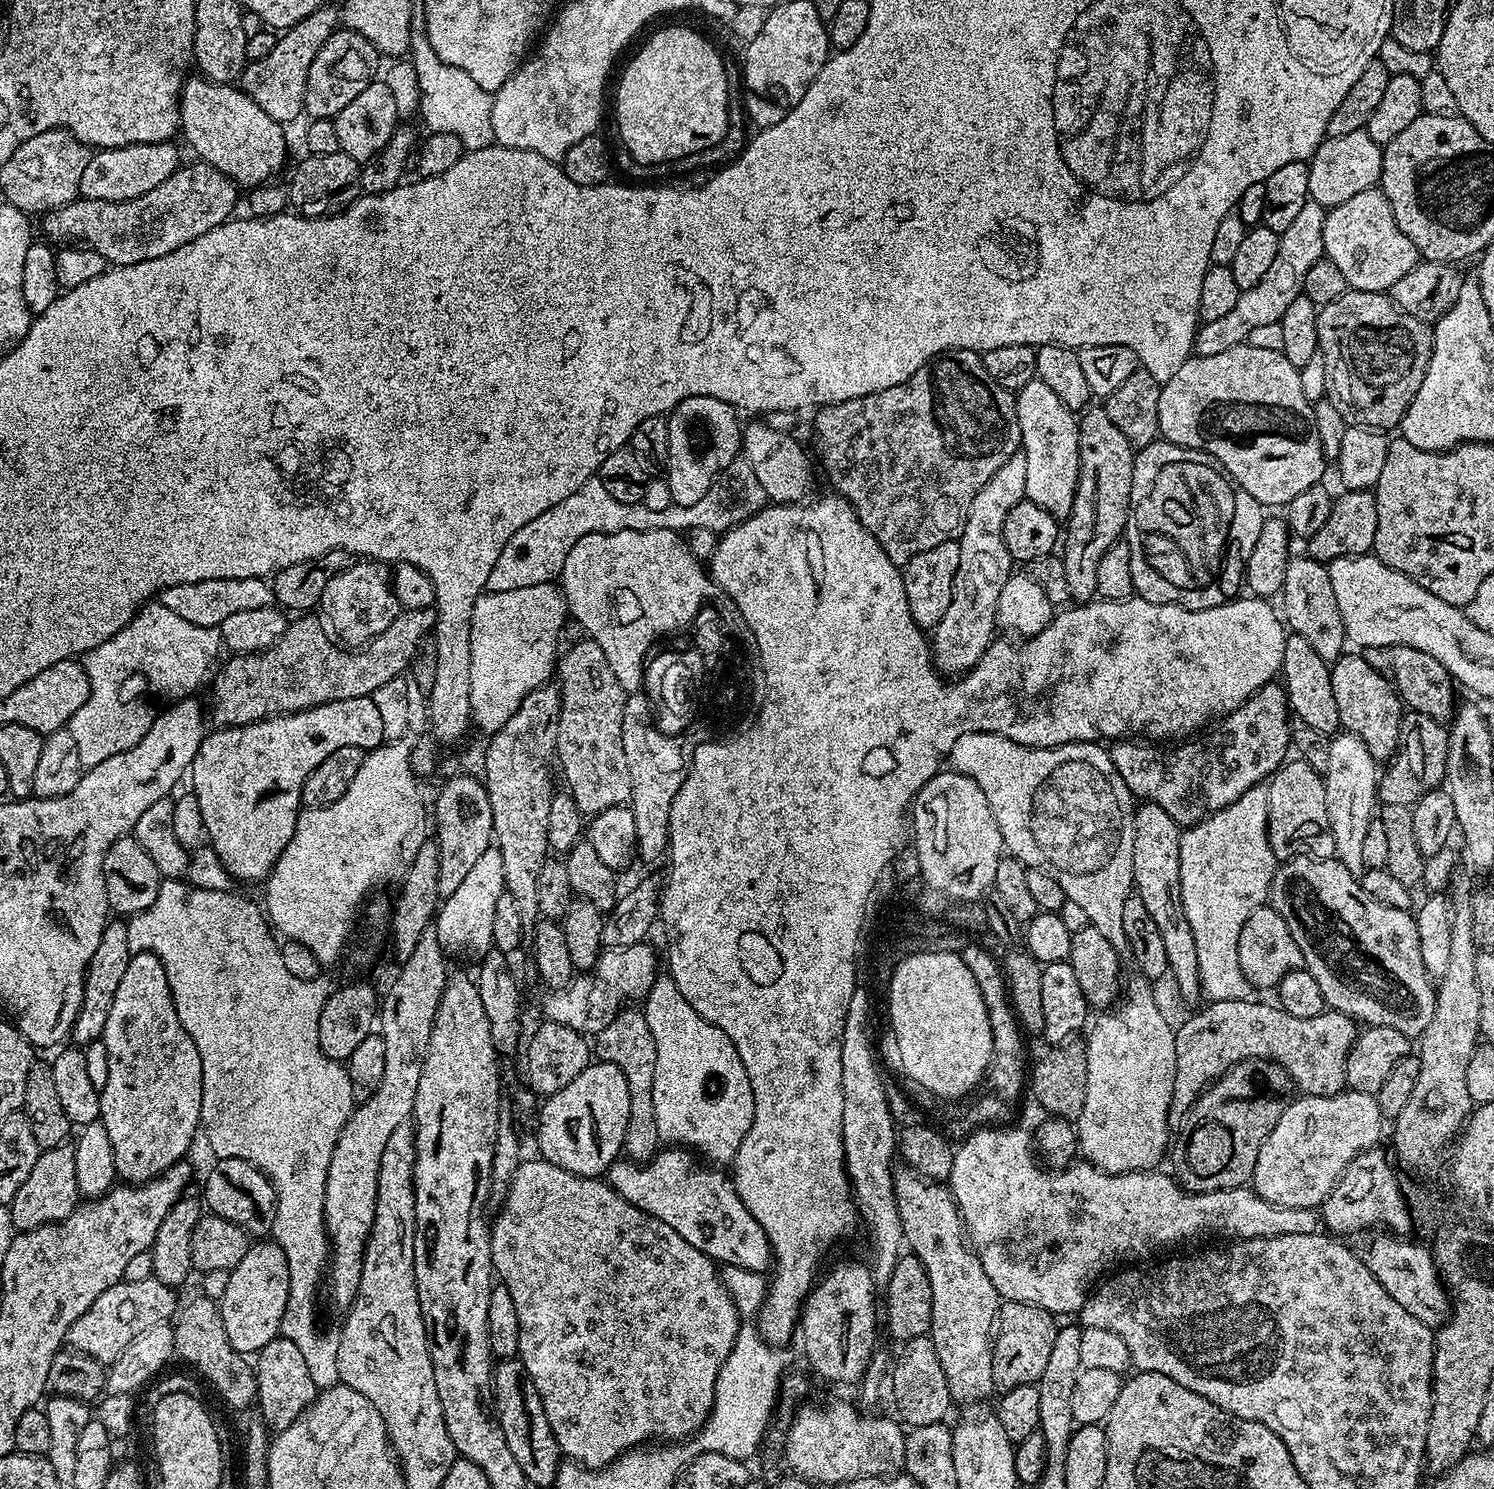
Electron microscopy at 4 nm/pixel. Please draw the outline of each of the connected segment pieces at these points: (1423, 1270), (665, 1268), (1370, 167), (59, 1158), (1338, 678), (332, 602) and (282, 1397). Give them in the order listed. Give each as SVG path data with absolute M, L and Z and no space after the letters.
M1395 1234L1376 1236L1362 1251L1364 1264L1378 1278L1382 1290L1402 1306L1402 1310L1414 1314L1418 1322L1427 1324L1429 1328L1439 1329L1452 1314L1450 1293L1441 1277L1440 1269L1431 1251L1428 1252L1420 1244L1411 1244L1411 1239L1401 1238Z
M521 1159L518 1170L508 1184L508 1191L503 1193L504 1205L501 1206L496 1220L494 1216L491 1221L492 1266L499 1283L506 1290L510 1290L510 1298L514 1298L520 1327L518 1359L526 1366L526 1374L530 1374L538 1390L538 1398L542 1398L546 1422L550 1422L550 1430L554 1430L554 1438L561 1453L581 1468L603 1470L625 1452L649 1442L687 1441L700 1431L712 1412L718 1374L730 1358L742 1323L732 1295L724 1285L721 1269L716 1261L702 1254L702 1250L694 1250L694 1246L690 1246L690 1242L686 1242L686 1238L682 1238L678 1230L673 1230L666 1226L666 1222L626 1202L626 1198L619 1196L603 1179L576 1176L562 1170L562 1166L554 1166L548 1160L535 1159Z
M1366 130L1354 134L1328 136L1318 146L1318 150L1307 161L1310 174L1311 200L1318 202L1323 208L1337 208L1346 198L1354 198L1354 194L1362 194L1362 190L1375 188L1380 183L1382 174L1382 158L1384 149Z
M65 1142L57 1148L45 1148L41 1151L38 1162L34 1162L34 1170L30 1170L26 1182L22 1182L18 1194L12 1199L12 1224L20 1232L30 1232L47 1224L57 1224L59 1220L67 1218L81 1200L73 1145Z
M1345 654L1331 665L1332 685L1334 686L1334 702L1338 702L1338 718L1340 728L1345 732L1352 732L1362 742L1366 742L1366 750L1378 762L1387 762L1396 755L1396 746L1400 743L1400 719L1404 717L1406 708L1396 691L1391 679L1385 673L1374 670L1364 661L1363 655Z
M367 558L352 563L345 572L334 574L334 578L326 582L326 590L322 590L318 608L319 611L324 611L323 619L331 635L341 645L352 650L369 644L374 637L382 634L382 630L389 628L402 611L400 603L392 593L389 565Z
M275 1336L260 1352L254 1356L256 1373L256 1404L260 1408L259 1419L273 1433L282 1432L294 1423L301 1414L316 1400L318 1390L314 1386L314 1378L310 1378L310 1370L306 1366L306 1358L302 1358L302 1350L294 1346L294 1342L285 1336Z

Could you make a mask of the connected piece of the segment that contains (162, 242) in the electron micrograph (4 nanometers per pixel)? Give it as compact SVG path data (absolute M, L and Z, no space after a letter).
M185 163L170 179L162 182L162 186L154 186L147 194L122 204L77 198L47 213L43 217L47 239L56 246L93 248L109 265L119 266L162 258L162 254L170 254L170 250L178 250L178 246L202 238L206 230L214 230L214 226L233 219L238 186L214 166L195 163Z

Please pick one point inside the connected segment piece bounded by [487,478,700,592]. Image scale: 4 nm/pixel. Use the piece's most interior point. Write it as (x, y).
(535, 555)

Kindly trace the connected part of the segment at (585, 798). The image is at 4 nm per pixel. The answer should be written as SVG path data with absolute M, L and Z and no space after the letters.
M583 638L568 653L559 657L558 663L555 665L554 672L558 679L558 687L560 689L560 721L558 722L558 738L556 739L556 755L558 768L564 771L564 780L567 791L574 798L574 802L578 806L578 810L584 813L585 817L591 818L599 816L600 813L627 805L632 798L632 787L630 786L630 770L626 766L626 750L622 750L622 718L624 717L624 702L626 693L623 686L618 682L618 678L614 678L614 670L610 670L610 662L606 658L606 654L602 650L602 646L598 646L598 642L591 638Z

